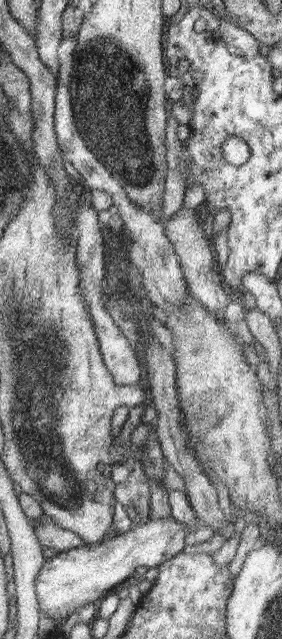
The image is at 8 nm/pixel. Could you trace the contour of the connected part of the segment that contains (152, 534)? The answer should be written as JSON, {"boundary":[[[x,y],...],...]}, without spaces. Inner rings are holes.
{"boundary":[[[158,517],[155,519],[146,519],[141,523],[136,523],[126,532],[118,532],[116,536],[104,539],[104,542],[94,543],[92,545],[84,545],[68,551],[48,553],[44,566],[40,568],[38,576],[36,576],[36,596],[38,597],[39,611],[46,613],[48,617],[58,622],[60,617],[68,617],[78,608],[90,602],[103,598],[108,591],[115,587],[116,584],[124,582],[126,578],[130,578],[140,566],[146,568],[154,568],[159,564],[170,560],[173,556],[187,550],[186,536],[194,530],[190,530],[188,524],[177,521],[172,517]]]}

